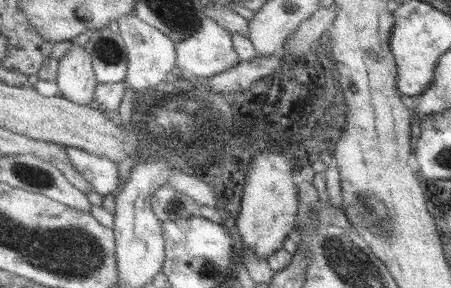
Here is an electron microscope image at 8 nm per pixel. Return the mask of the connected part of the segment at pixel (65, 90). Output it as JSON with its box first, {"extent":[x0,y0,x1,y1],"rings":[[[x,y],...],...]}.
{"extent":[57,41,97,106],"rings":[[[76,41],[60,61],[57,78],[59,94],[84,106],[96,105],[97,87],[96,68],[92,53]]]}

